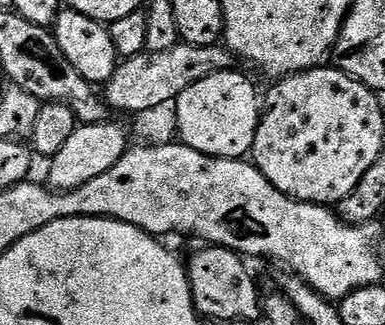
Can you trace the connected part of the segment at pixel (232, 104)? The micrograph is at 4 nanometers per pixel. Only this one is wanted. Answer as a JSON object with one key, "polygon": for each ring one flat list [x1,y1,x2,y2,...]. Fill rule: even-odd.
{"polygon":[[230,71,227,73,216,73,207,79,199,79,199,83,195,83,195,87,187,87,187,91,183,91,183,95,179,95,175,102,178,117,178,134,180,140,186,145,190,145,195,151,199,151,203,155,211,155,212,157,236,157,238,159,244,158,246,154,253,148,253,140,255,139,255,131,257,130,257,123,261,119,261,110,263,108,262,102,259,100,259,93,257,97,257,89,238,71]]}

